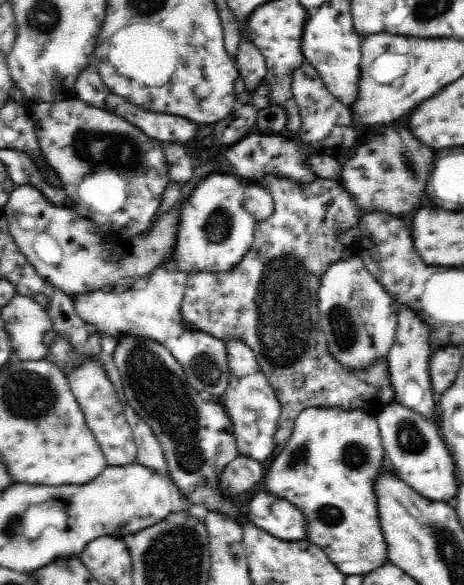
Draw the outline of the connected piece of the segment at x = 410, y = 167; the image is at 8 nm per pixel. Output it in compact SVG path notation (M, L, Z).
M394 121L392 125L374 131L374 137L366 145L359 142L352 152L352 159L342 160L336 182L344 192L348 192L348 196L352 196L361 215L380 212L402 218L409 224L412 218L410 213L428 203L424 199L426 183L433 169L434 149L418 141L408 123Z

